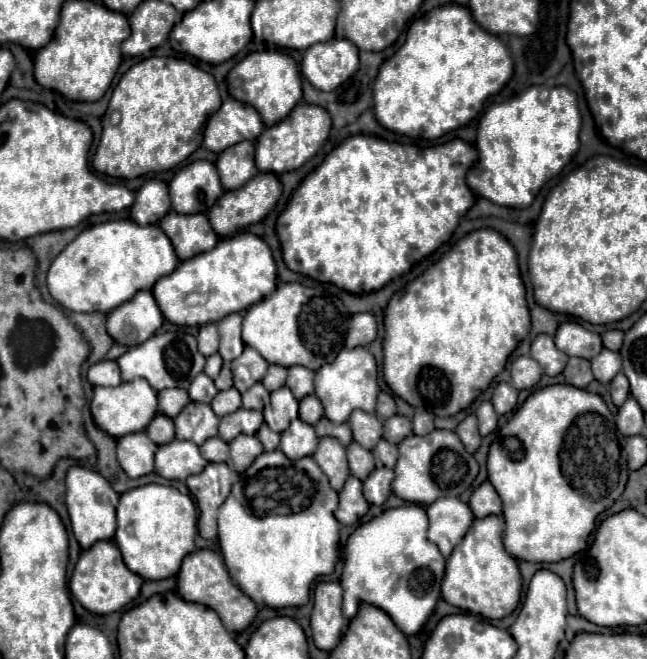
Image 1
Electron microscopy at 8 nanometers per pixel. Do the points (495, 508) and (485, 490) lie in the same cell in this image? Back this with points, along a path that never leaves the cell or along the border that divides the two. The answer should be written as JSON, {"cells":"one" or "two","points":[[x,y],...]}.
{"cells":"one","points":[[489,501]]}

